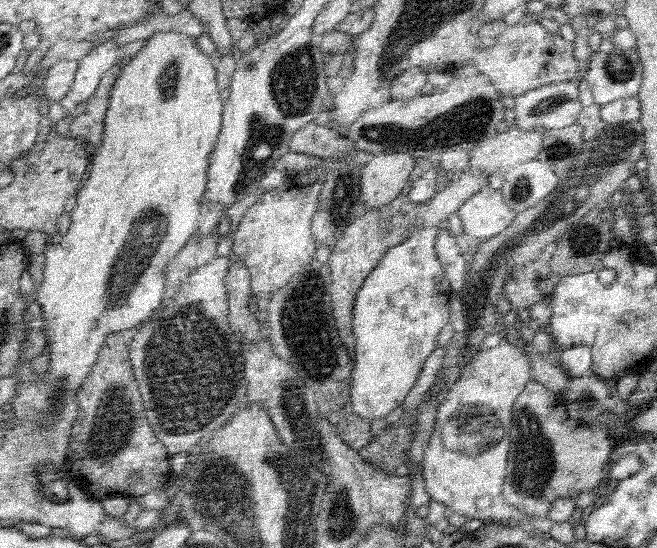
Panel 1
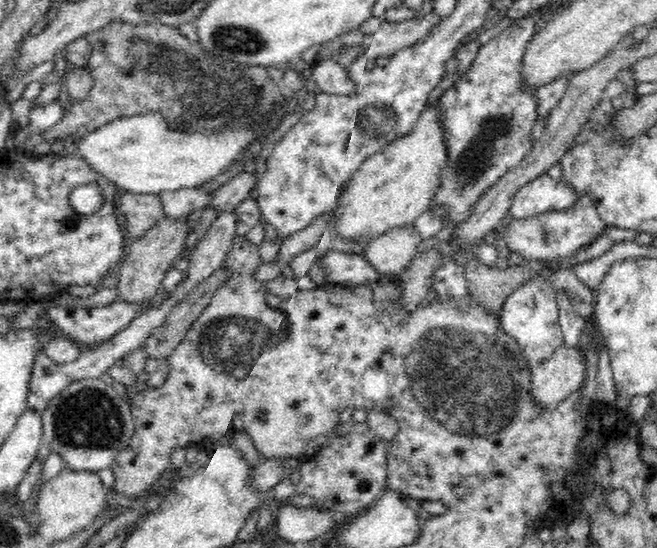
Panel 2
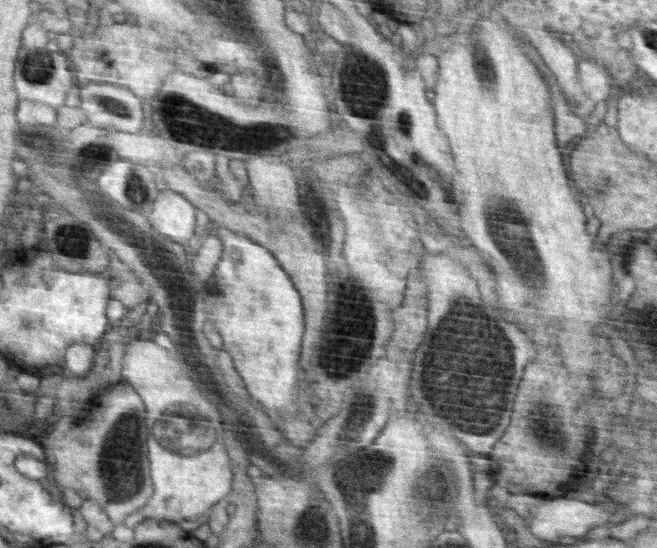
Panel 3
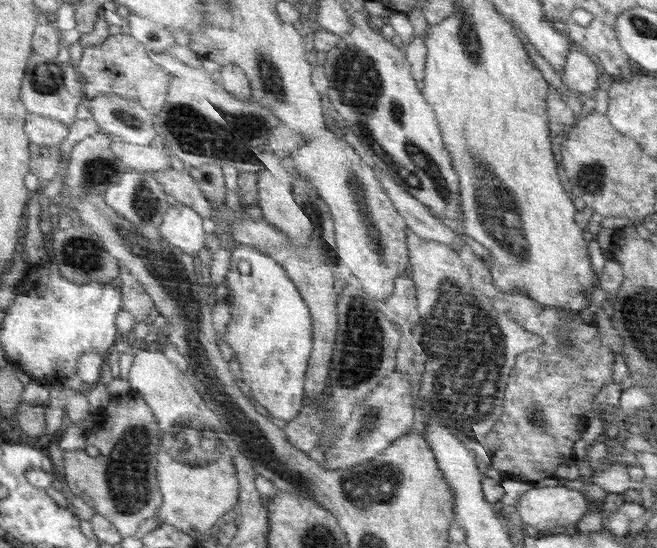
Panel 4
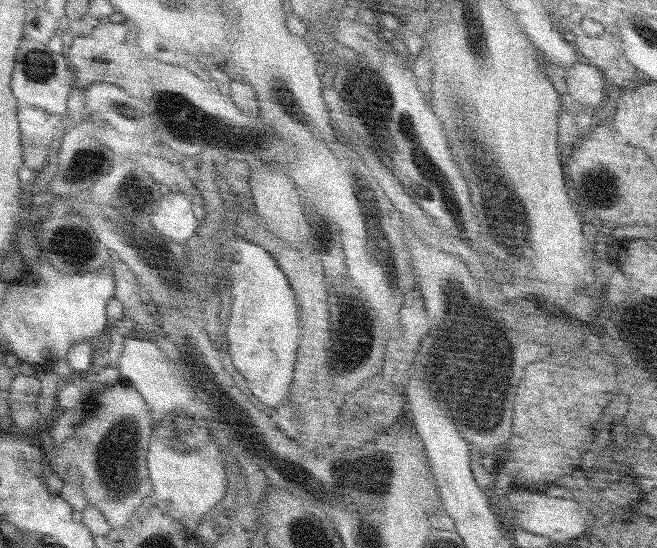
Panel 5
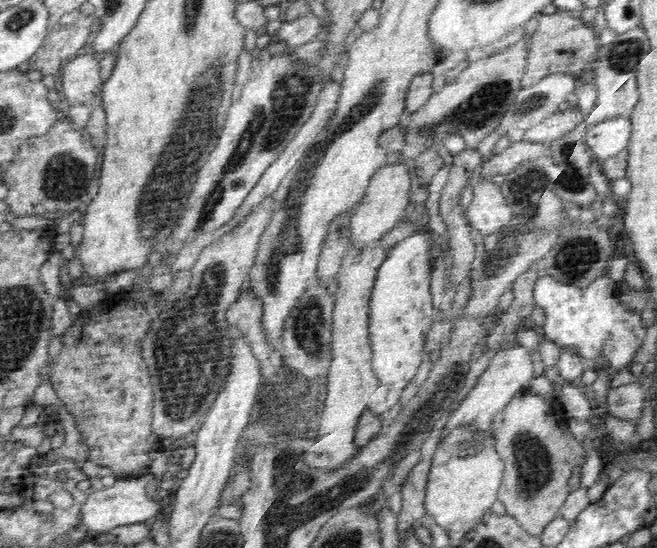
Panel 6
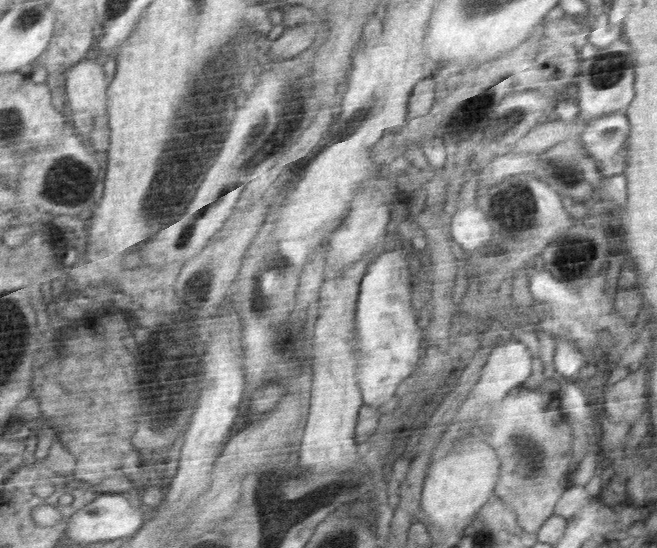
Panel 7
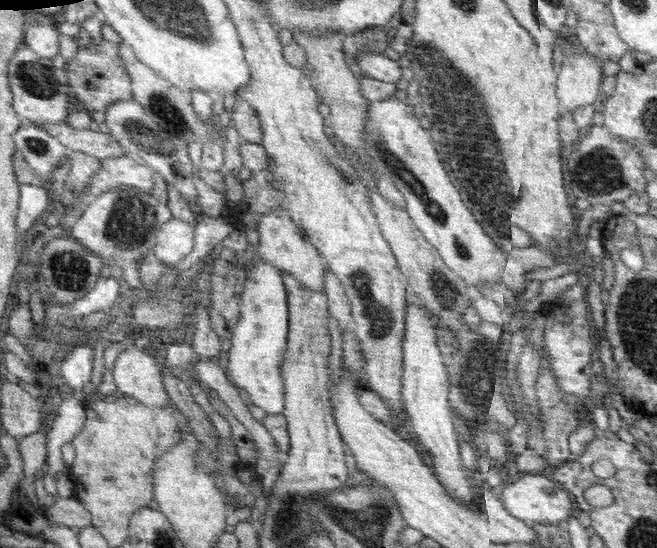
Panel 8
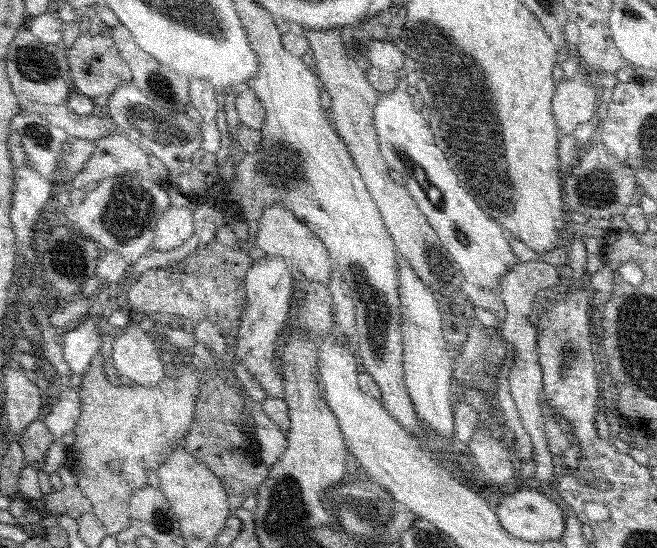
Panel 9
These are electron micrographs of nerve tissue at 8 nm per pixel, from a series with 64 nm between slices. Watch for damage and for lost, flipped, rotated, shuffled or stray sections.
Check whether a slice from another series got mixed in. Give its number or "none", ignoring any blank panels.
2

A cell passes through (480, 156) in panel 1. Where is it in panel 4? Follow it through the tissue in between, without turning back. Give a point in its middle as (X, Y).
(147, 158)

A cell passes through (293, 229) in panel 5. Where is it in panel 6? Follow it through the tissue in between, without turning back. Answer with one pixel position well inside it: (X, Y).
(385, 203)

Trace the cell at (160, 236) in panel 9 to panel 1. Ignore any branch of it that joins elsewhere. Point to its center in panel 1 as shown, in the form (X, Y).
(484, 215)

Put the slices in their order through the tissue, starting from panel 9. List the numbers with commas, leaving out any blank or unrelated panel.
9, 8, 7, 6, 5, 4, 3, 1

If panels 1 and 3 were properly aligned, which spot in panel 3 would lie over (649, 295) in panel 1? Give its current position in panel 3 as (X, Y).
(7, 295)

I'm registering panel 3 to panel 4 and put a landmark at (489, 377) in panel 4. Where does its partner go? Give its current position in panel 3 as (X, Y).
(498, 388)

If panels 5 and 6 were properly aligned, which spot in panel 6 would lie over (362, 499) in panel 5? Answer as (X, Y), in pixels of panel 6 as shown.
(287, 508)

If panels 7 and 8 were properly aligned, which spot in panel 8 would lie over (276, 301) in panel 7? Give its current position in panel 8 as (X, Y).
(369, 311)

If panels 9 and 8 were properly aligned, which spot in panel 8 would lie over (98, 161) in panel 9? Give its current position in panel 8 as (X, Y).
(98, 176)

